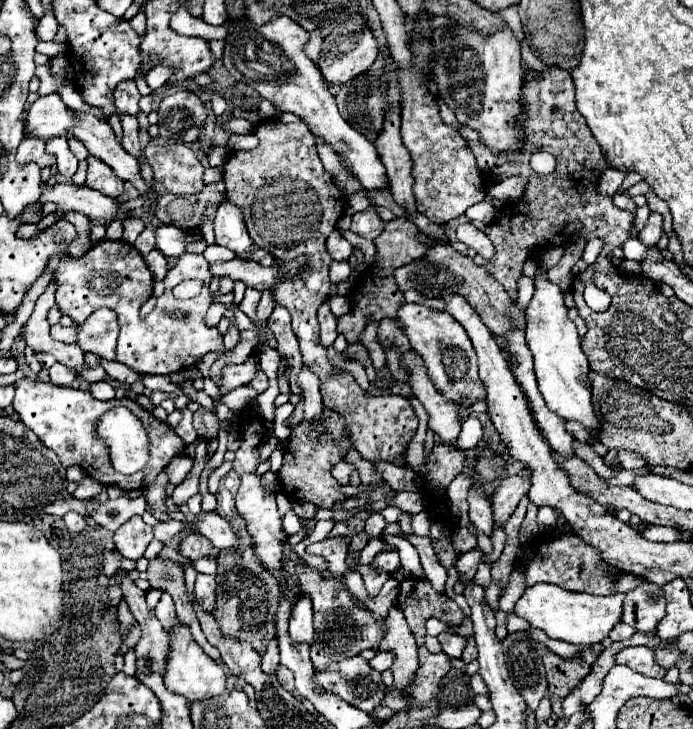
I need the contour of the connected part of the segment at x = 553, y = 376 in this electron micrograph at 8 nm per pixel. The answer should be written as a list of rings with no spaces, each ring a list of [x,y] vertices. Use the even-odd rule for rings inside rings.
[[[538,265],[534,277],[534,297],[524,311],[526,315],[526,345],[534,355],[534,371],[538,379],[540,393],[544,395],[546,405],[560,417],[580,421],[592,431],[592,443],[596,443],[596,425],[598,417],[592,407],[592,387],[588,381],[588,359],[580,349],[580,337],[576,325],[568,317],[568,307],[564,305],[562,291],[556,283],[546,277],[546,269]]]

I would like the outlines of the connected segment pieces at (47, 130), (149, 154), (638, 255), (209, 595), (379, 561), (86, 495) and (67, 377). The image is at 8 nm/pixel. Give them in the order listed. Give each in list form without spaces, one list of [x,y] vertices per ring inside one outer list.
[[[46,95],[46,97],[38,97],[32,103],[26,115],[24,135],[40,137],[40,139],[58,137],[64,135],[66,129],[72,127],[72,123],[74,123],[74,115],[62,103],[62,99],[58,95]]]
[[[154,137],[148,141],[144,157],[154,171],[154,179],[160,181],[168,193],[190,195],[202,191],[204,165],[190,147],[174,143],[172,139]]]
[[[628,237],[624,241],[624,255],[626,255],[626,259],[642,261],[646,257],[646,245],[642,245],[638,237]]]
[[[198,575],[196,577],[194,597],[196,597],[198,605],[206,613],[214,611],[214,605],[216,605],[216,581],[214,581],[214,575]]]
[[[382,551],[382,553],[378,553],[372,565],[374,565],[374,567],[384,569],[384,571],[386,571],[386,573],[390,573],[390,575],[394,575],[394,573],[398,571],[398,567],[400,567],[398,551]]]
[[[84,477],[84,481],[78,485],[78,489],[72,493],[72,497],[76,499],[90,499],[90,497],[96,497],[104,487],[100,483],[94,483],[94,479],[90,477]]]
[[[54,363],[50,367],[50,383],[52,385],[72,385],[74,379],[76,379],[76,375],[62,363]]]

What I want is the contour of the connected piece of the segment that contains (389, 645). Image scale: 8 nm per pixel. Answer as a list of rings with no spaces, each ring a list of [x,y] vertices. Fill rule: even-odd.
[[[392,607],[384,619],[384,637],[378,649],[394,653],[394,689],[402,691],[408,683],[412,683],[418,671],[418,647],[404,613],[398,607]]]

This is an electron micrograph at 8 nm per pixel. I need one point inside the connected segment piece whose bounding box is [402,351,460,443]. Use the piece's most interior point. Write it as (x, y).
(444, 420)

